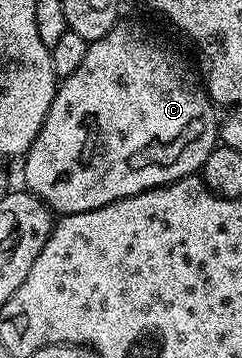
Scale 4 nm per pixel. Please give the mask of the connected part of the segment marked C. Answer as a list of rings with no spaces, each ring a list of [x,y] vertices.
[[[118,24],[107,36],[89,43],[83,64],[58,85],[41,131],[23,156],[28,193],[40,198],[50,211],[64,216],[103,208],[127,196],[196,175],[219,142],[216,112],[208,90],[179,55],[164,50],[143,31]]]

